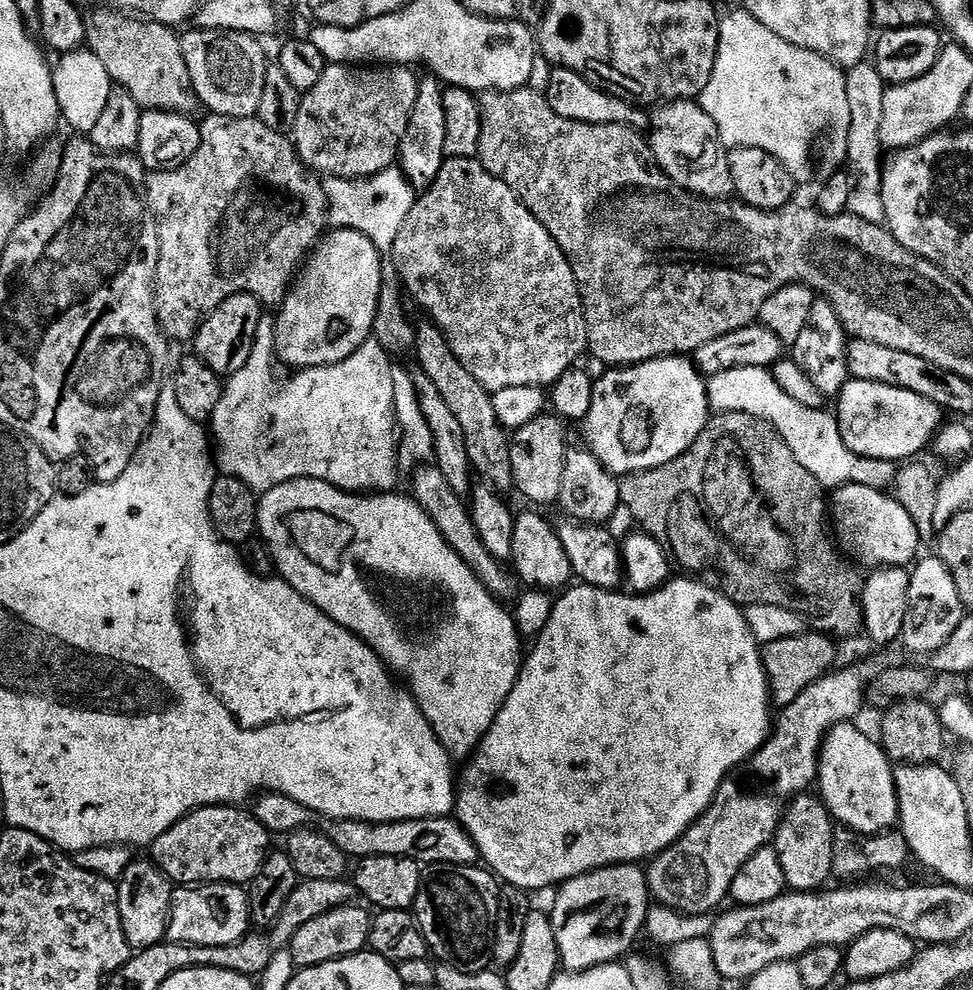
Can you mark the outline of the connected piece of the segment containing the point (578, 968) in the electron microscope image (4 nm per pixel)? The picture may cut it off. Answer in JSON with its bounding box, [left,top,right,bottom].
[550,863,650,973]

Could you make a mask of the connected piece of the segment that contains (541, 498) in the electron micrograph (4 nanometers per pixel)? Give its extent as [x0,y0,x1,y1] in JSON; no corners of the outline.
[510,414,566,506]

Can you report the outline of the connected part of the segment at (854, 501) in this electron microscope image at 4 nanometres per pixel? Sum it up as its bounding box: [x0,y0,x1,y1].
[830,484,920,570]

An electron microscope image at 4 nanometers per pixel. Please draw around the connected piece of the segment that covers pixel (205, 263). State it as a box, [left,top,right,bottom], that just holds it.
[147,115,328,341]

